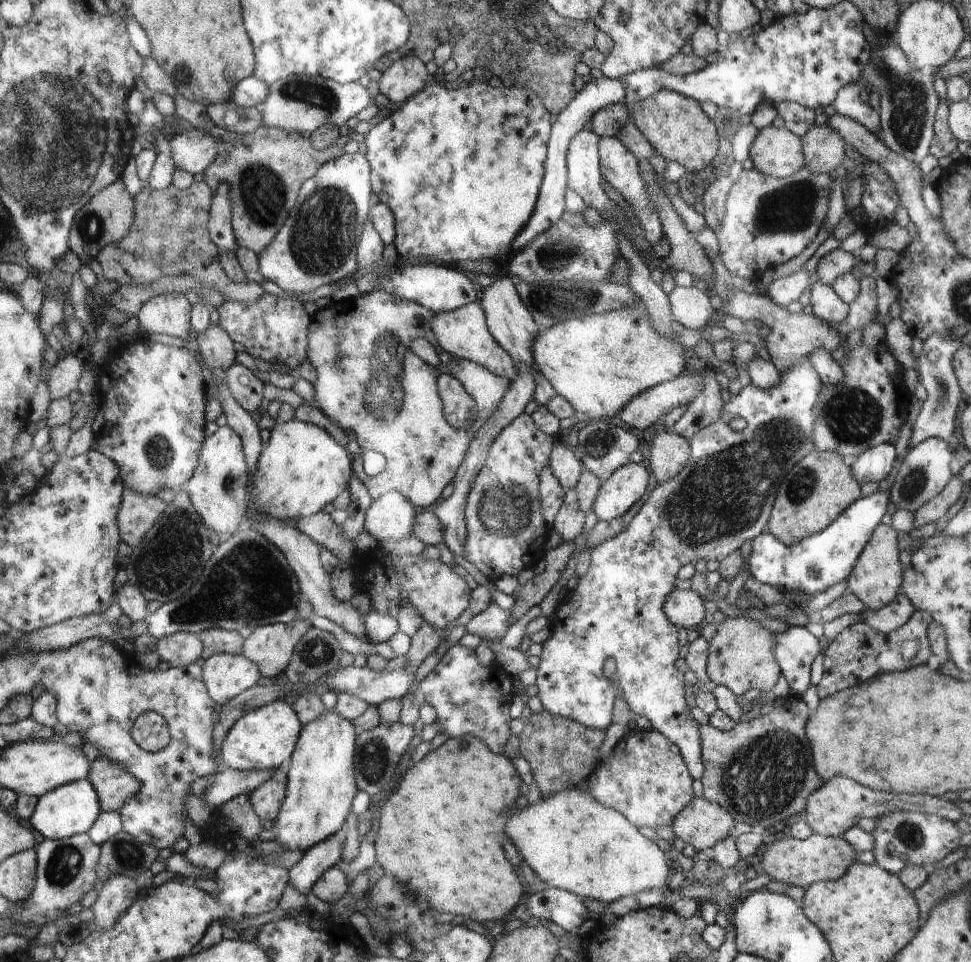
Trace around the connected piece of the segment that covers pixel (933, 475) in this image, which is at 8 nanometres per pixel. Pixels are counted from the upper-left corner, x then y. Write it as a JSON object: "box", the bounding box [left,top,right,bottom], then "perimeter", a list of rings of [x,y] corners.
{"box":[889,437,953,514],"perimeter":[[[934,437],[911,448],[904,456],[896,479],[889,491],[894,506],[914,514],[920,507],[934,499],[939,492],[944,491],[947,484],[953,479],[952,472],[950,472],[950,458],[952,458],[952,452],[948,450],[946,442]]]}

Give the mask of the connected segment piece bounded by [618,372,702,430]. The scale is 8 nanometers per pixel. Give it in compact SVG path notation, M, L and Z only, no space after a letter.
M684 374L684 376L676 377L676 380L669 380L667 383L657 384L648 391L644 391L642 394L636 396L619 412L618 417L624 424L628 424L630 428L634 430L644 430L652 424L657 425L656 422L667 415L673 408L680 406L680 404L689 404L695 399L695 396L700 392L700 380L702 380L702 374Z

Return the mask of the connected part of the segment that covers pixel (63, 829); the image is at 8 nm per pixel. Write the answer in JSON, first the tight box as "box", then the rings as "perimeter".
{"box":[29,778,103,839],"perimeter":[[[84,778],[44,795],[39,800],[34,818],[29,824],[38,831],[42,838],[65,839],[89,833],[95,827],[103,811],[103,804],[95,784],[89,778]]]}

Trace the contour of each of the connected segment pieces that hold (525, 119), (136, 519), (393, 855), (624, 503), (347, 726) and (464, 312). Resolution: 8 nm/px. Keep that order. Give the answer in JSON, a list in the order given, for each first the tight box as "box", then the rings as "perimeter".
[{"box":[366,83,550,266],"perimeter":[[[433,83],[430,86],[424,88],[418,95],[411,96],[406,104],[399,105],[399,109],[391,114],[390,117],[378,122],[376,126],[366,133],[366,156],[368,161],[371,162],[372,170],[372,184],[374,185],[376,196],[382,204],[387,204],[388,208],[396,214],[396,240],[394,246],[396,247],[397,254],[399,257],[398,264],[402,265],[404,262],[411,261],[425,261],[438,262],[445,266],[453,266],[458,260],[484,260],[484,258],[490,258],[490,260],[503,261],[506,260],[511,253],[511,248],[514,246],[514,240],[518,238],[523,228],[530,222],[531,216],[535,212],[536,203],[539,200],[539,192],[542,190],[543,176],[546,174],[546,160],[547,160],[547,143],[550,142],[550,114],[548,114],[548,108],[540,100],[539,96],[536,96],[535,92],[526,87],[522,88],[494,88],[494,86],[488,86],[488,84],[474,84],[474,86],[462,87],[458,90],[447,90],[443,84]]]},{"box":[119,487,168,548],"perimeter":[[[126,487],[119,516],[123,540],[133,548],[137,547],[163,518],[168,505],[157,495],[140,494]]]},{"box":[375,736,524,924],"perimeter":[[[475,736],[450,737],[444,746],[424,756],[404,774],[400,796],[398,790],[382,808],[375,837],[375,858],[385,873],[408,886],[416,896],[424,898],[432,910],[462,914],[482,924],[502,920],[514,910],[524,894],[524,887],[512,870],[502,846],[494,836],[492,820],[508,808],[520,792],[520,774],[506,755],[496,756]]]},{"box":[592,463,650,520],"perimeter":[[[642,463],[623,464],[606,482],[602,482],[592,508],[598,520],[614,520],[628,512],[646,494],[648,482],[650,474]]]},{"box":[274,710,356,853],"perimeter":[[[326,710],[322,716],[304,725],[296,750],[287,762],[287,796],[275,820],[274,842],[288,851],[303,853],[318,843],[330,839],[344,826],[356,796],[352,758],[356,752],[356,732],[351,720]]]},{"box":[431,302,523,382],"perimeter":[[[477,302],[476,304],[467,304],[466,307],[460,307],[456,311],[435,313],[431,327],[435,331],[439,345],[448,354],[483,365],[484,368],[490,369],[496,376],[506,377],[512,382],[520,380],[523,373],[520,372],[519,365],[516,364],[515,358],[492,336],[490,329],[487,327],[486,313],[482,310],[482,307]]]}]

